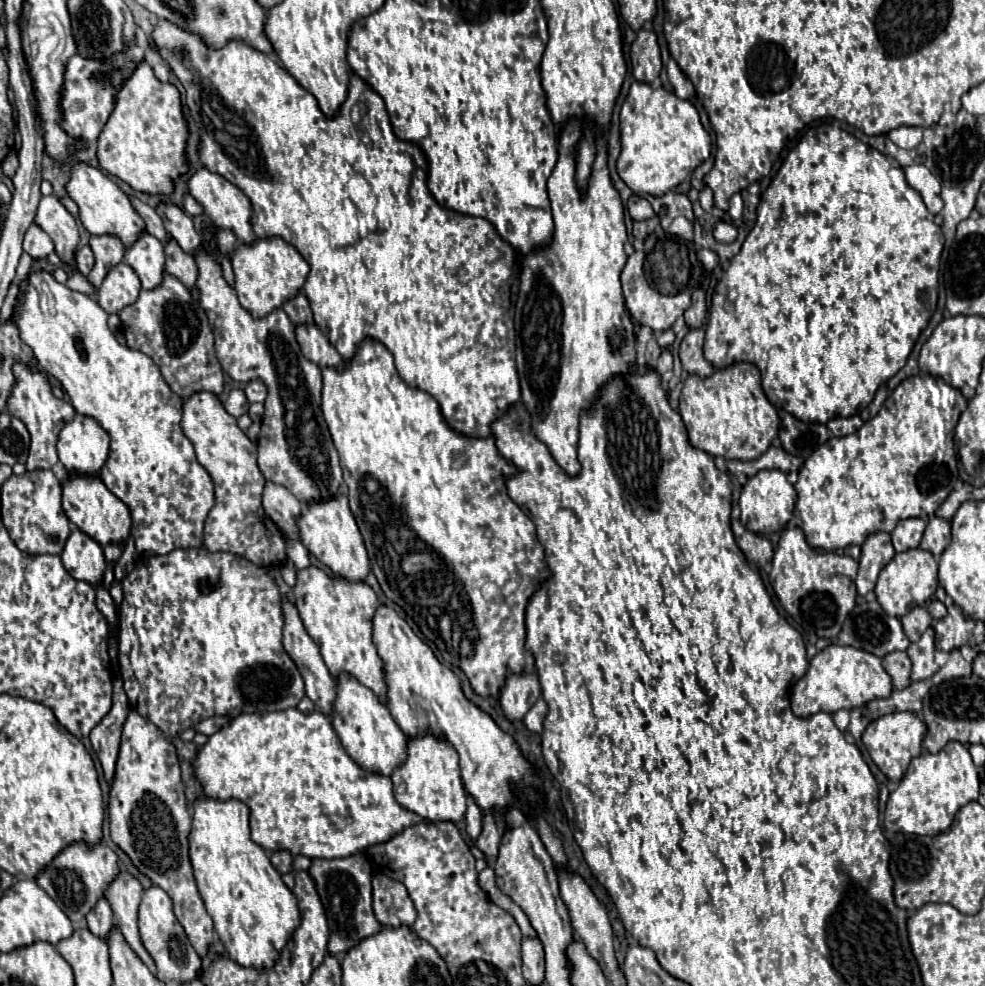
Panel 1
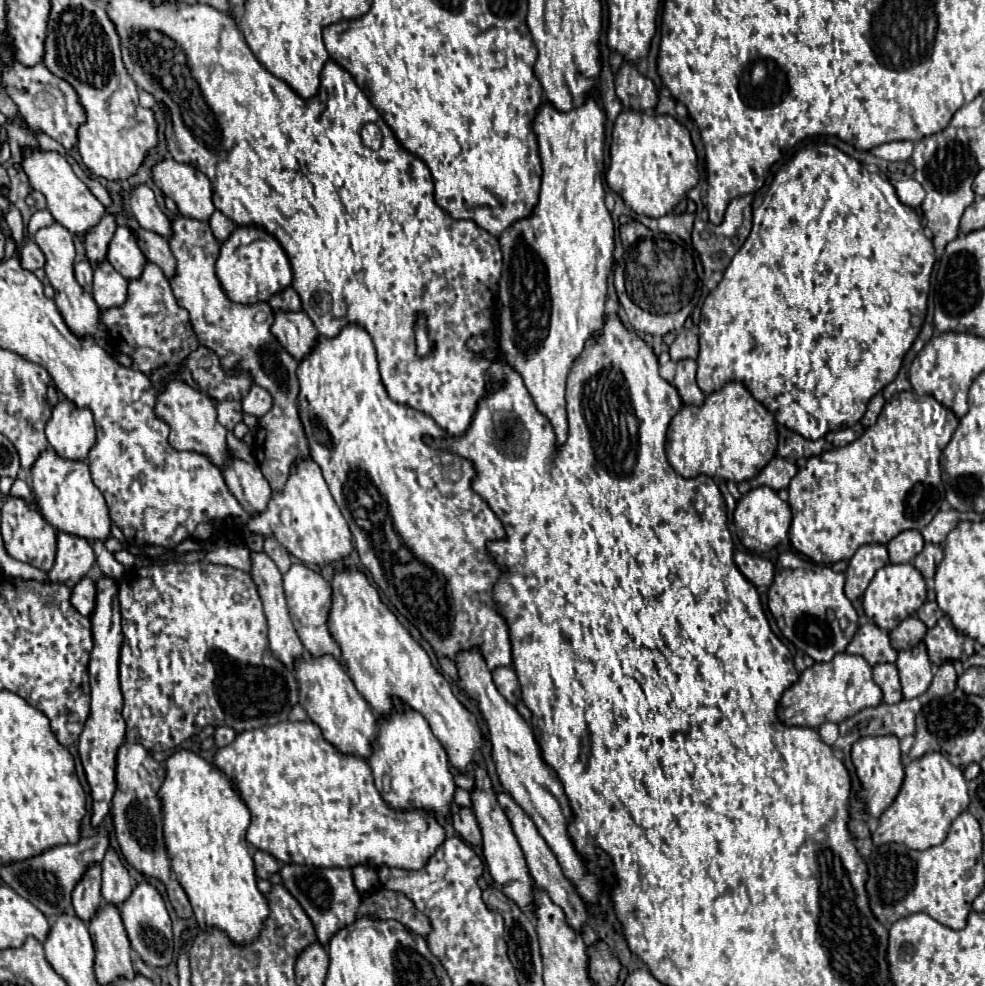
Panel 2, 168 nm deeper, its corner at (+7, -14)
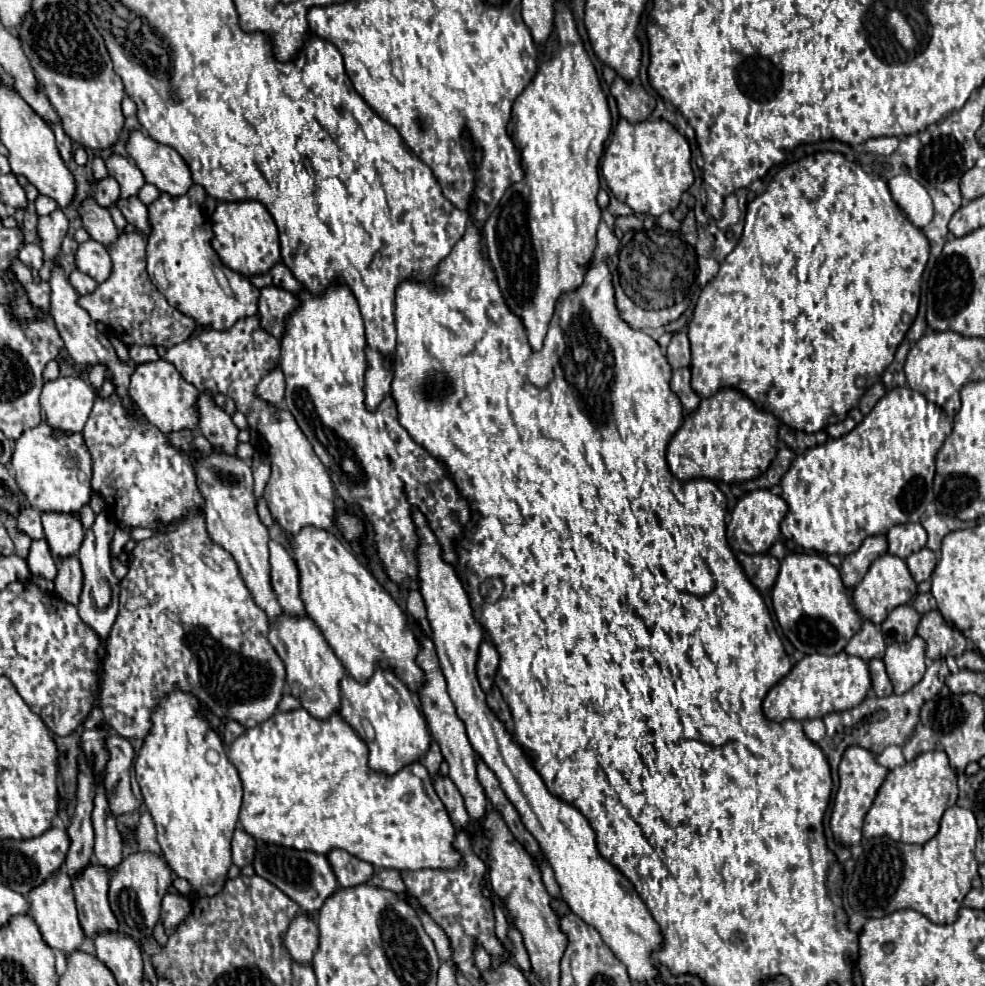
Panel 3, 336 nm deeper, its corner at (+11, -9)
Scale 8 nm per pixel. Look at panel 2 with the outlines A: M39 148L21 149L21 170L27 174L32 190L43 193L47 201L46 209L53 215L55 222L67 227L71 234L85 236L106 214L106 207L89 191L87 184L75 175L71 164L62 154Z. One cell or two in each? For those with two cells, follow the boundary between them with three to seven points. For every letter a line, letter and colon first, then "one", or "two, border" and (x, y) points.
A: one

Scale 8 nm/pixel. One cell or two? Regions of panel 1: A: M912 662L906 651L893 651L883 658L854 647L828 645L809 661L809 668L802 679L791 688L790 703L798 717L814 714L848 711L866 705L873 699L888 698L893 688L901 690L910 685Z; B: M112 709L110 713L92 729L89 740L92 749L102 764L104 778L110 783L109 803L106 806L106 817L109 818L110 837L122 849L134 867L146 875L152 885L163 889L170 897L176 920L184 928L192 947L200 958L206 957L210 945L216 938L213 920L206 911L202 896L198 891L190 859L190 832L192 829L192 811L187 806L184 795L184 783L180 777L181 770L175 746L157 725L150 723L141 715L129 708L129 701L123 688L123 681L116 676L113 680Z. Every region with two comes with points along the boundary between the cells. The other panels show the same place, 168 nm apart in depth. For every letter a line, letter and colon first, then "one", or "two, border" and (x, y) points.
A: two, border (881, 658), (880, 662), (889, 676), (893, 687)
B: two, border (130, 709), (122, 726), (118, 754), (110, 784)

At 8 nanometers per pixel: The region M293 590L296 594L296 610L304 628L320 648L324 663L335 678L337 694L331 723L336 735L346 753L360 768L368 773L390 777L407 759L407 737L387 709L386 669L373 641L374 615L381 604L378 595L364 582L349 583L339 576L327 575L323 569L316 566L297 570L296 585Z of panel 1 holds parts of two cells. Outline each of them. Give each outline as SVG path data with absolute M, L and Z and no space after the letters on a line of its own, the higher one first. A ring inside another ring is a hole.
M311 566L307 569L297 570L296 585L294 585L293 590L296 594L296 610L302 619L304 628L312 641L320 648L324 663L326 663L332 677L337 678L342 673L354 677L360 684L374 692L380 703L387 706L386 669L373 641L374 615L381 603L372 587L364 582L349 583L339 576L331 577L323 569Z
M346 673L335 678L336 702L331 715L336 731L346 753L360 768L368 773L390 777L407 759L407 737L392 718L387 706L380 703L368 687Z

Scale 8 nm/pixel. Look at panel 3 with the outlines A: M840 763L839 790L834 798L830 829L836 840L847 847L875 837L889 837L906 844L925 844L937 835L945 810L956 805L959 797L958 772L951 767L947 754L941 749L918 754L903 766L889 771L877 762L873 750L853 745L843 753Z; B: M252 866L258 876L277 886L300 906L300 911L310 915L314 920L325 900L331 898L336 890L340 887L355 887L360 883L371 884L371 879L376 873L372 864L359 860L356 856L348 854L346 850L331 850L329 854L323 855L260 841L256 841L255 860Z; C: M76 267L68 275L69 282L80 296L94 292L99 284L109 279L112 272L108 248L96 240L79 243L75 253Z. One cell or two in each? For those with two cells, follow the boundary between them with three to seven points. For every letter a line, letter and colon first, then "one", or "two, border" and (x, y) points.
A: two, border (889, 771), (878, 788), (870, 808), (864, 815), (861, 829), (861, 836), (863, 838)
B: two, border (326, 855), (325, 857), (330, 864), (335, 880), (340, 886)
C: two, border (76, 267), (87, 273), (98, 284)

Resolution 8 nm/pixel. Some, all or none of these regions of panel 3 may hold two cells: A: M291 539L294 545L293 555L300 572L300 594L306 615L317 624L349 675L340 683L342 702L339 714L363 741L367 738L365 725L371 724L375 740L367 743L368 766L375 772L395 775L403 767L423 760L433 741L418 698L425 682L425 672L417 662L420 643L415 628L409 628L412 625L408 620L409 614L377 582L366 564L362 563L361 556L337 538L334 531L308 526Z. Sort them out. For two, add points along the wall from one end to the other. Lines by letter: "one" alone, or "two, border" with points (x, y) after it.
A: two, border (349, 677), (365, 682), (378, 667), (388, 668), (417, 695)

